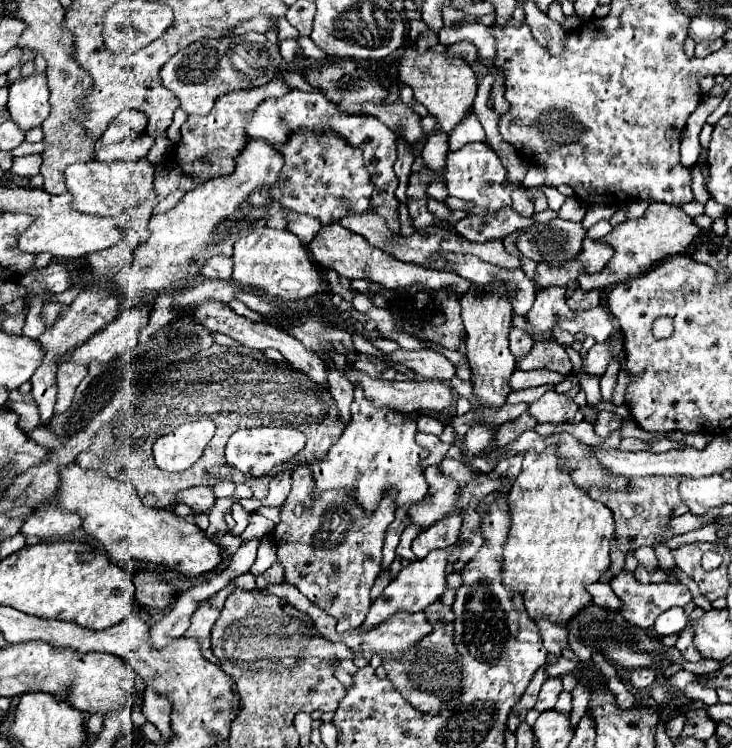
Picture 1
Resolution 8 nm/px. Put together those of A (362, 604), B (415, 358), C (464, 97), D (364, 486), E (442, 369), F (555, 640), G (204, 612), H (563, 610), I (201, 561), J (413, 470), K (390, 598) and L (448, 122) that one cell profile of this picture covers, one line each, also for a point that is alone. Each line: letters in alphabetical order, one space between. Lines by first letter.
A
B E
C L
D J
F
G
H
I
K

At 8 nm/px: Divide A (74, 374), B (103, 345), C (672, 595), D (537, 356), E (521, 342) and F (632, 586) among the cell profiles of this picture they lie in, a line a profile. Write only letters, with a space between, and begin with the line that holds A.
A
B
C F
D
E

